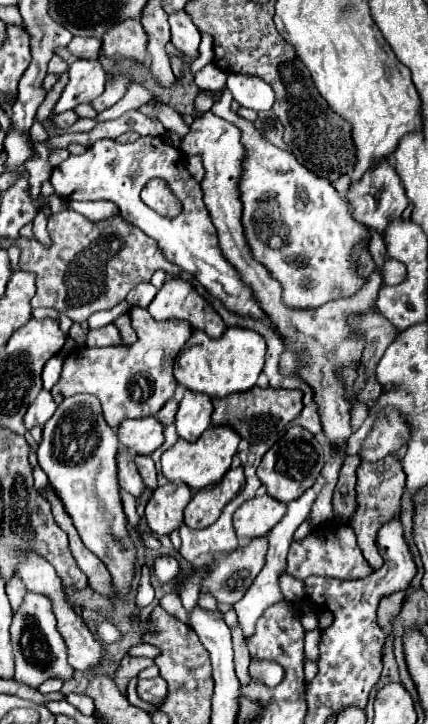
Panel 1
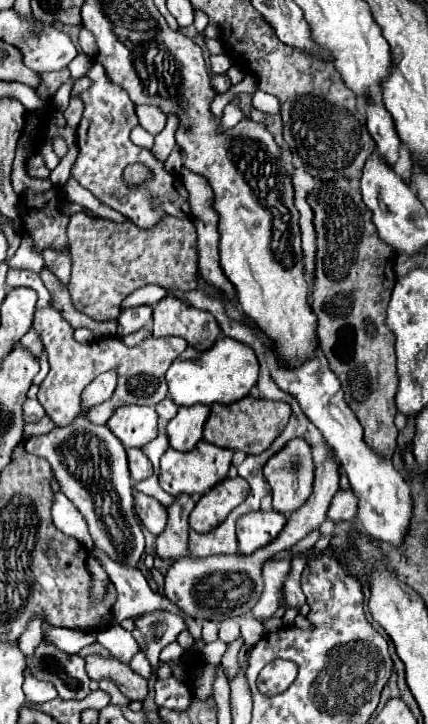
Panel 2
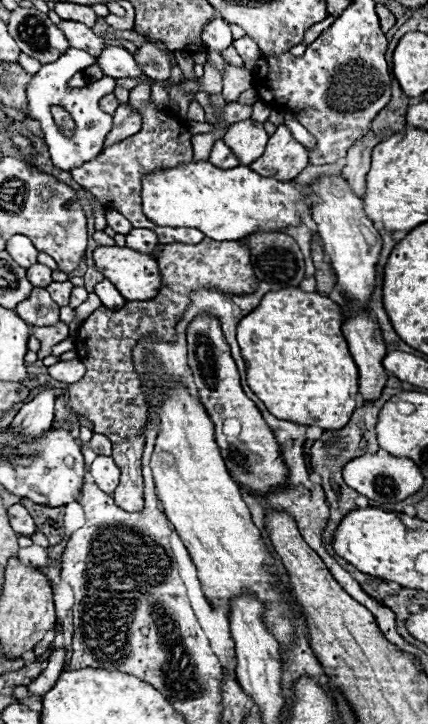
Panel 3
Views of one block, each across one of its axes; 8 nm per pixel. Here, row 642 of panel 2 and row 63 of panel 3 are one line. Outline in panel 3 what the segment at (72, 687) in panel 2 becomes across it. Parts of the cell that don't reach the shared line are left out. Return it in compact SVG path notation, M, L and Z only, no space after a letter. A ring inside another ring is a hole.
M18 8L12 12L8 32L18 42L20 50L40 64L50 64L70 48L64 32L36 8Z

